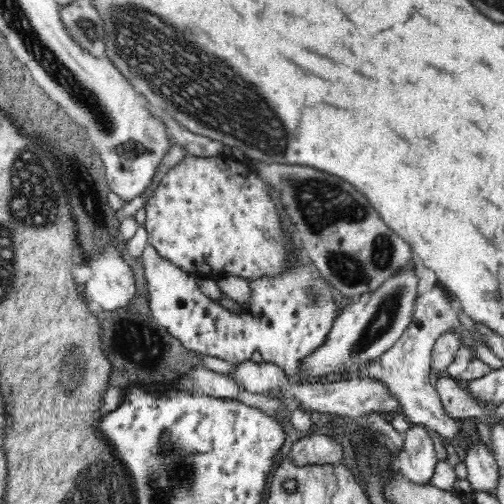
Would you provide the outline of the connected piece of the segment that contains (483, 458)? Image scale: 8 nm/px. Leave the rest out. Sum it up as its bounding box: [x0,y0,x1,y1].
[464,440,501,495]

